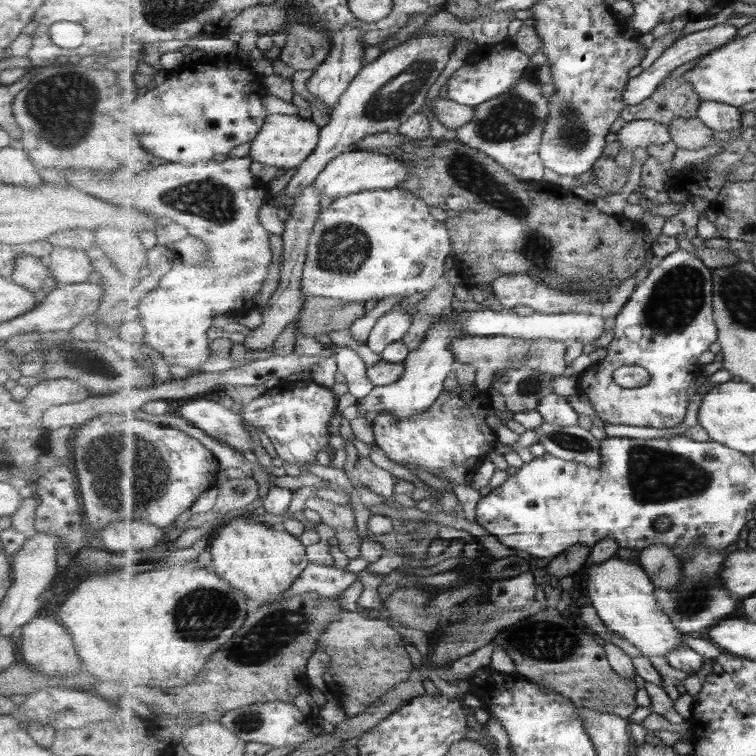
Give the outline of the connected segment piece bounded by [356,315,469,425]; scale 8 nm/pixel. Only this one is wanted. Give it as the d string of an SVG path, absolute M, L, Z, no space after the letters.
M439 315L433 323L429 323L424 343L417 350L411 351L404 361L404 376L393 385L377 386L369 397L357 401L357 407L360 412L364 412L369 423L374 425L375 419L384 410L393 416L407 419L416 414L423 414L432 408L444 392L443 382L452 374L453 362L457 360L451 353L450 346L454 340L463 338L465 335L469 334L465 334L462 326L458 322L452 322L448 316Z

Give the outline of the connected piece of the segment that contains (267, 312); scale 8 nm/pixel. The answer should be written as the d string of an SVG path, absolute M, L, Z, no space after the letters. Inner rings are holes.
M310 184L299 196L292 210L291 218L286 222L285 232L282 234L283 238L283 257L280 264L280 280L276 291L268 300L264 307L262 315L262 324L254 328L245 336L243 345L247 352L249 350L265 350L271 349L274 342L280 337L280 334L295 320L298 320L300 312L304 305L304 296L302 295L302 276L304 275L304 266L308 257L307 246L309 246L309 236L319 220L319 202L321 196L319 189Z

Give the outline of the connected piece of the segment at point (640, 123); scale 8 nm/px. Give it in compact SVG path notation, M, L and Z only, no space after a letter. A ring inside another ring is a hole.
M631 120L625 122L617 131L616 140L620 142L620 149L633 151L637 146L647 148L651 144L665 144L671 141L667 127L653 120Z

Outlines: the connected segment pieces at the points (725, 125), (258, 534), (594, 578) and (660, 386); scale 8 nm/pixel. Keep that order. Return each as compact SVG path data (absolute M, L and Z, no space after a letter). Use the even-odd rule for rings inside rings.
M701 99L697 117L715 132L743 130L742 112L741 108L731 106L729 103Z
M235 517L225 521L223 525L218 527L215 536L210 540L208 549L211 555L212 570L215 574L229 582L229 586L244 592L248 598L263 603L272 602L278 596L288 592L309 566L309 560L305 554L305 544L298 537L289 534L284 527L271 526L263 521L253 523L251 517L246 519Z
M614 556L601 564L587 564L583 570L591 606L597 610L604 626L634 645L643 655L667 657L673 649L686 644L682 632L661 608L656 586L641 564Z
M676 250L666 256L665 258L659 259L655 266L649 271L648 276L639 282L633 293L630 295L629 299L621 308L621 311L614 317L614 337L613 340L605 347L607 350L607 356L604 360L598 364L593 364L587 373L582 374L580 378L580 391L587 395L592 407L594 408L596 415L604 423L604 425L627 425L627 426L637 426L637 427L650 427L650 428L677 428L681 426L686 420L688 413L689 401L689 386L691 382L695 382L695 379L702 375L702 365L699 362L699 358L703 355L713 342L718 342L719 330L716 323L716 314L713 306L714 297L714 280L712 277L712 269L710 269L695 253L687 252L687 250ZM634 365L641 366L645 368L649 373L651 373L651 383L647 386L641 386L637 388L622 388L617 385L617 382L613 380L613 374L617 368L621 366Z

